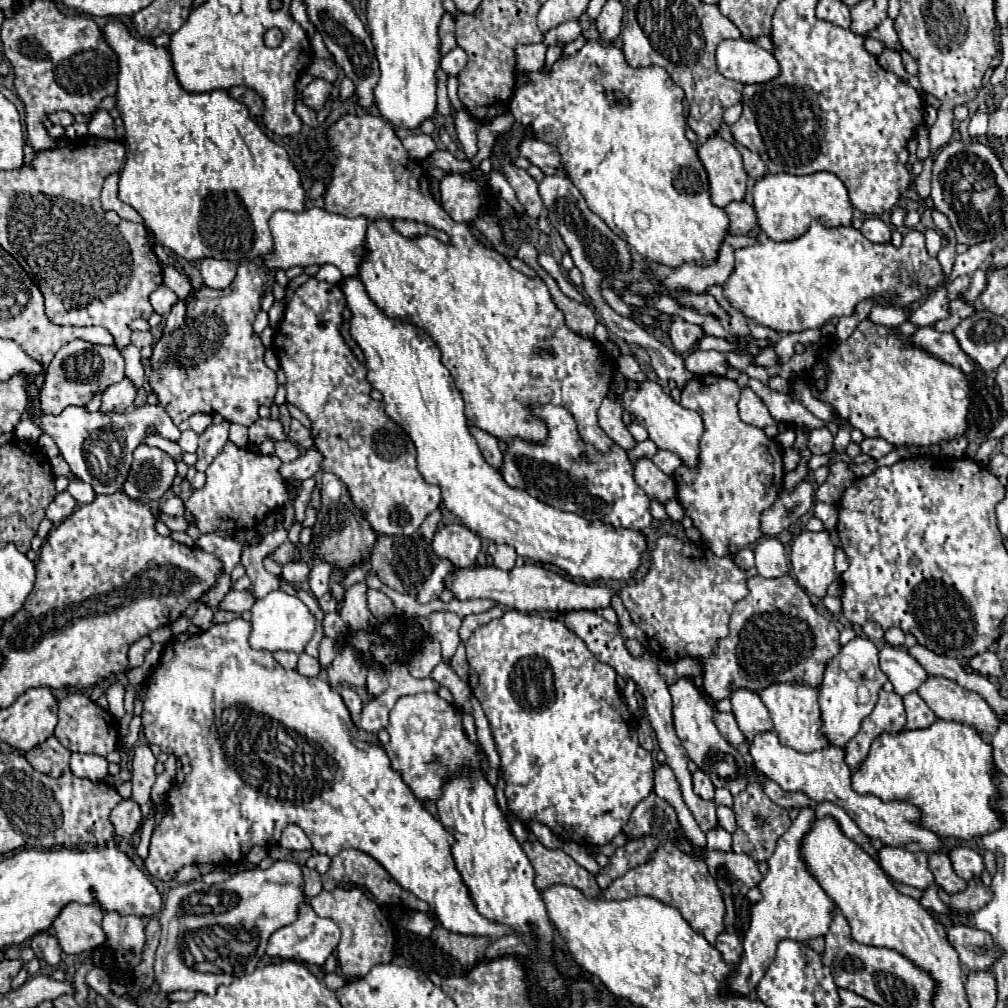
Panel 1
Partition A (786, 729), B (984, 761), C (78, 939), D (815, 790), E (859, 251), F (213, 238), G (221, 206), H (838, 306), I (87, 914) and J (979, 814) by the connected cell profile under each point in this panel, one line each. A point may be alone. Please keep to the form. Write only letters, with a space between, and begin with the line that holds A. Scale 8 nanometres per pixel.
A
B J
C I
D
E H
F G

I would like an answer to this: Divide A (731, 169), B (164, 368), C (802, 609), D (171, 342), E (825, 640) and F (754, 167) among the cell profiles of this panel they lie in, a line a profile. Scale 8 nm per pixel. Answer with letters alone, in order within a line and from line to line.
A
B D
C E
F

